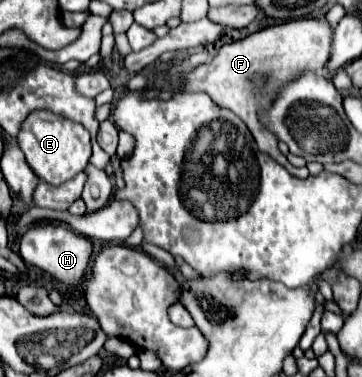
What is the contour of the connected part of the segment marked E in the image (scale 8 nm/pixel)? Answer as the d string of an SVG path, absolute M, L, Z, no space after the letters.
M48 111L30 113L24 119L24 125L20 127L16 141L22 153L26 155L28 165L34 169L34 173L50 185L62 185L64 181L82 173L92 155L90 133L80 123L74 123L70 119L64 119Z

